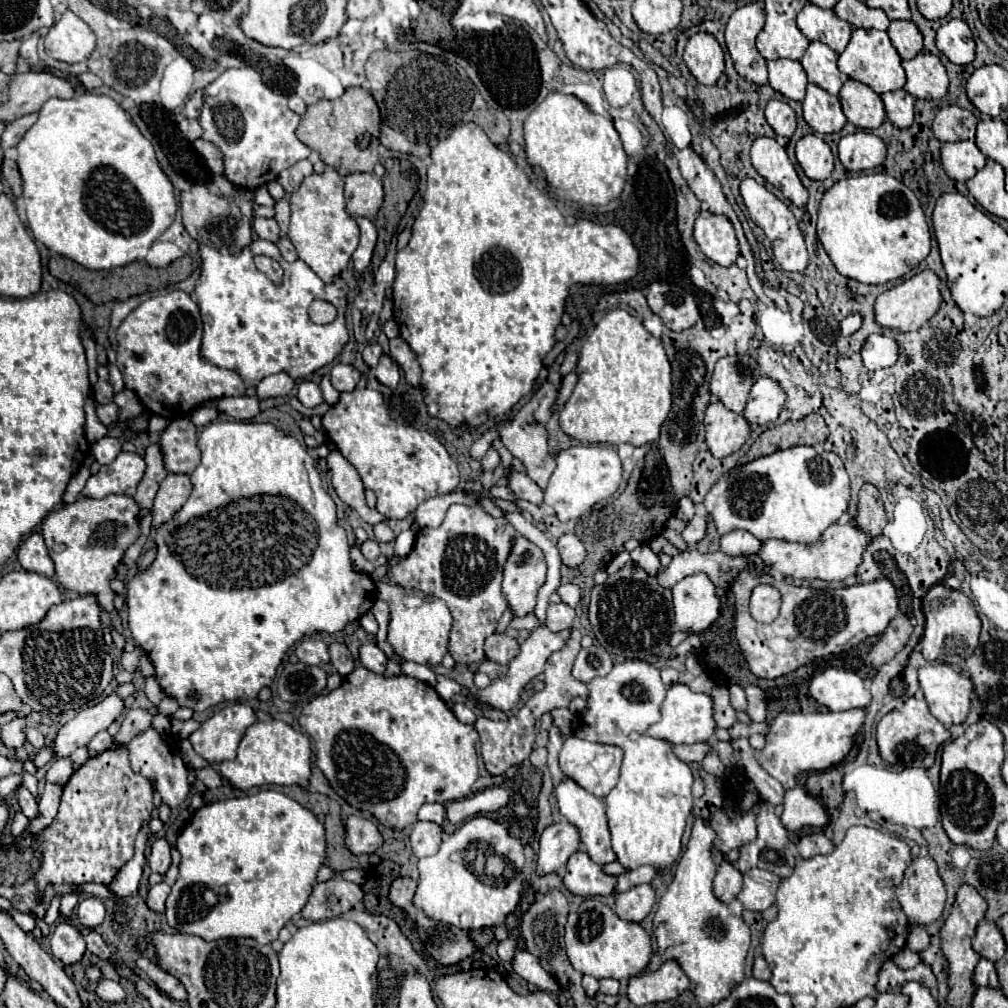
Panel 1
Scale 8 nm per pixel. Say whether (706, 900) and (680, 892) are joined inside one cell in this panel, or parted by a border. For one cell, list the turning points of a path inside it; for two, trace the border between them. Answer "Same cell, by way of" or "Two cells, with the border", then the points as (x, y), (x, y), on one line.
Same cell, by way of (692, 906)

